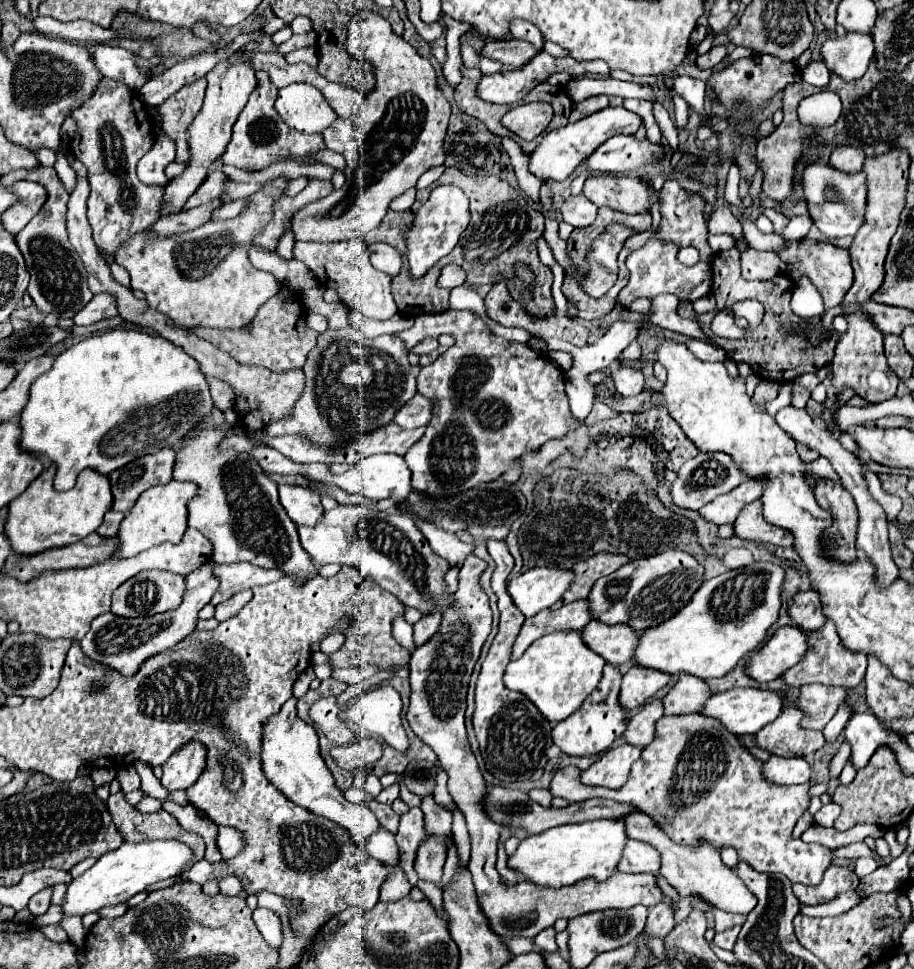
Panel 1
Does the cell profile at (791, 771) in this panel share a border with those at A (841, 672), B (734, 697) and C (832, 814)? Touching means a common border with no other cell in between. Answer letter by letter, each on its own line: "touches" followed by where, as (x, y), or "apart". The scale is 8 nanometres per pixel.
A: apart
B: apart
C: apart

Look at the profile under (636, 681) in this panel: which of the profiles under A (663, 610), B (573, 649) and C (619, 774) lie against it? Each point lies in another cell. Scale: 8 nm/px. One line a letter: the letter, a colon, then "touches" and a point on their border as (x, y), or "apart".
A: apart
B: apart
C: apart

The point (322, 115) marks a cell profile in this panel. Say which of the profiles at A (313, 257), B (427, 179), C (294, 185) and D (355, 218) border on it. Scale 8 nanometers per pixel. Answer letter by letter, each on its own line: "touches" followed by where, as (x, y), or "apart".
A: apart
B: apart
C: apart
D: touches (330, 124)

